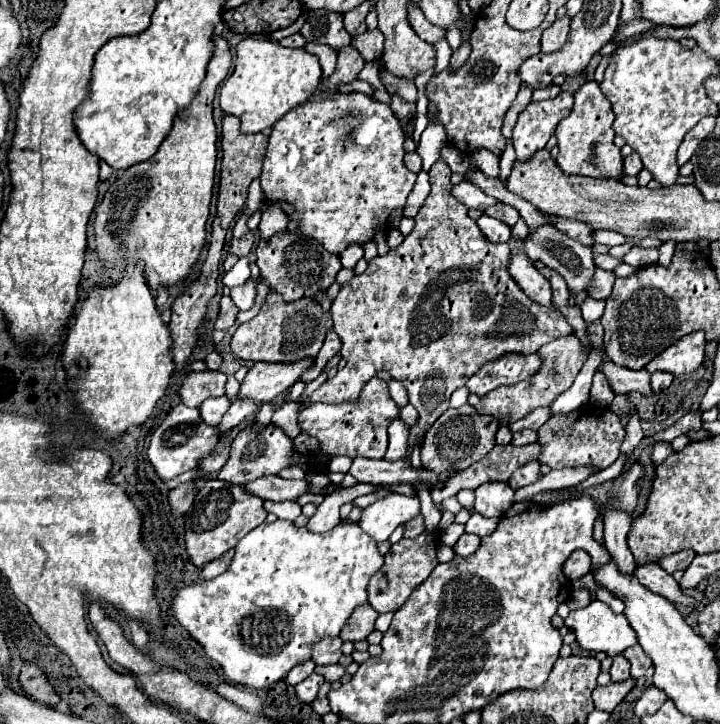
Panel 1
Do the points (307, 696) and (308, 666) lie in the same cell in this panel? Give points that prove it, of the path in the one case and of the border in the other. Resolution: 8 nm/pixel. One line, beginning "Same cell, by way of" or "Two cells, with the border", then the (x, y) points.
Two cells, with the border (294, 686), (301, 683), (301, 681), (304, 681), (311, 673), (314, 672)

